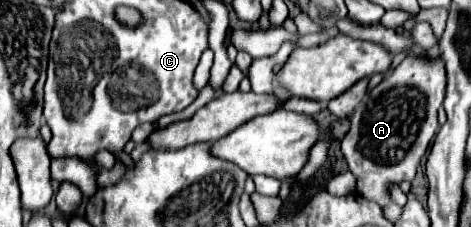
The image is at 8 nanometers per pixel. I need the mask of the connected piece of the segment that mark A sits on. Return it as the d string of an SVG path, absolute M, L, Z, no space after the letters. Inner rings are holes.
M406 56L402 64L356 106L350 130L342 138L342 154L358 180L358 194L366 198L388 198L388 184L414 180L420 158L438 132L436 112L444 102L444 94L446 68L440 56Z

